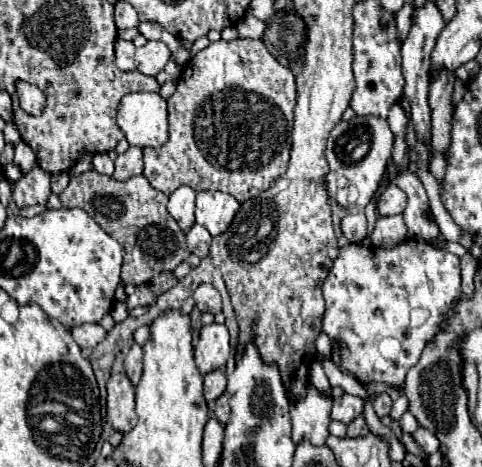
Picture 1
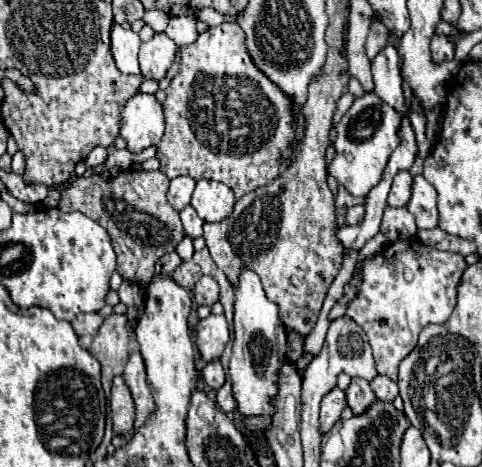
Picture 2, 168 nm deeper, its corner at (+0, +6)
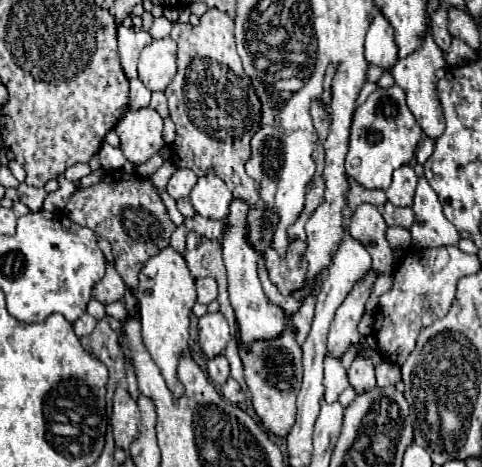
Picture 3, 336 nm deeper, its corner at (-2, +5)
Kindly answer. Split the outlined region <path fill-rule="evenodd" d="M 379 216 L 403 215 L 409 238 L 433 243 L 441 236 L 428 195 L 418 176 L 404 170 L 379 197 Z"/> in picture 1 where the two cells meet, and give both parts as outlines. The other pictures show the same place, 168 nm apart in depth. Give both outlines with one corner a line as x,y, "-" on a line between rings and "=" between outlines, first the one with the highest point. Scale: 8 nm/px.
404,170
391,181
391,184
400,187
407,196
407,207
401,215
406,222
409,238
433,243
441,236
440,229
434,220
428,195
418,176
=
390,184
379,197
379,216
402,214
405,207
407,207
407,196
394,184

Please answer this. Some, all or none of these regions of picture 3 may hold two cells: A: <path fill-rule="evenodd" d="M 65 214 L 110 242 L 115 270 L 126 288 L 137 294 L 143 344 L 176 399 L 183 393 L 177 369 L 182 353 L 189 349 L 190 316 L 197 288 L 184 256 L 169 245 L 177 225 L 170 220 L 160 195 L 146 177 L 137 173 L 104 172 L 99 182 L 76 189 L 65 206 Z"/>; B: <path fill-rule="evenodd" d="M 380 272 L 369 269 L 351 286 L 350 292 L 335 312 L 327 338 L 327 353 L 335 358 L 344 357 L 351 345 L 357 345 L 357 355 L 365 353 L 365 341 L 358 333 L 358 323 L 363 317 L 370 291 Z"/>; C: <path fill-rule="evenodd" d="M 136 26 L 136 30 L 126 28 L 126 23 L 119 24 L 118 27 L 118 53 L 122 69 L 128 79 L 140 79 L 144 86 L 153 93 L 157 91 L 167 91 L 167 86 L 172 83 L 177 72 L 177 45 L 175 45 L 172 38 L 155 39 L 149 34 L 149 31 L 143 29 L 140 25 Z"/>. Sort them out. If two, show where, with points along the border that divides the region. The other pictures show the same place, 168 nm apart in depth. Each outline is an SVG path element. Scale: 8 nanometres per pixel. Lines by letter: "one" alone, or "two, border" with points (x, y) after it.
A: two, border (169, 245), (160, 249), (143, 264), (138, 272), (135, 289)
B: one
C: two, border (155, 39), (139, 54), (136, 65), (137, 77)

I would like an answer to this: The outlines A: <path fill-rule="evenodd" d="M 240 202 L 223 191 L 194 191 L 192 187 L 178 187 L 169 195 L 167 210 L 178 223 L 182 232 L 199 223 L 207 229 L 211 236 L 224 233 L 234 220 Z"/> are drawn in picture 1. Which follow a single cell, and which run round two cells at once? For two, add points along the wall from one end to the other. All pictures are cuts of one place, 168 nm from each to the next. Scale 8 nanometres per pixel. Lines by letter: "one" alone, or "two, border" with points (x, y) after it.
A: two, border (197, 192), (194, 197), (195, 222)

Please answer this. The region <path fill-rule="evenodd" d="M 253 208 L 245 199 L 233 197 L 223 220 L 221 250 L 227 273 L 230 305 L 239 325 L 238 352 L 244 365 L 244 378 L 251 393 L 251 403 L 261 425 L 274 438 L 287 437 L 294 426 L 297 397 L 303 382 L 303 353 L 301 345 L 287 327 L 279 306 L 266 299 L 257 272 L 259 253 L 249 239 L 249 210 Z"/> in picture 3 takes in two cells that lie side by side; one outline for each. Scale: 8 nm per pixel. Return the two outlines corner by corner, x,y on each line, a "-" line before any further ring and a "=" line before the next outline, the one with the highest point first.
233,197
230,201
229,211
223,220
223,235
221,250
223,262
227,273
227,283
230,305
234,309
236,320
239,325
238,334
242,343
250,345
258,339
276,338
287,327
287,319
283,317
279,306
271,305
266,299
262,289
262,283
257,272
259,253
253,247
249,239
249,210
253,208
245,199
=
288,327
276,338
258,339
250,345
237,336
238,352
244,365
244,378
251,393
251,403
261,425
274,438
287,437
294,426
297,397
303,382
303,353
301,345

